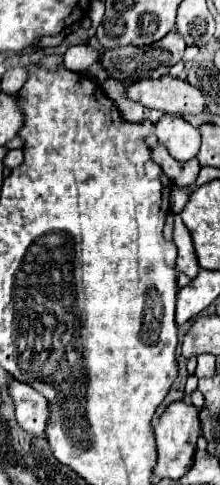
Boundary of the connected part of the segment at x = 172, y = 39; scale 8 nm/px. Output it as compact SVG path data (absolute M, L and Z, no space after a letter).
M173 29L169 35L165 35L161 41L157 41L153 45L145 45L145 47L127 45L127 47L121 47L121 49L105 49L103 55L101 55L101 65L111 79L117 79L125 85L131 85L133 81L139 81L139 79L157 79L161 75L167 75L169 69L177 61L181 61L183 51L185 51L185 41Z

